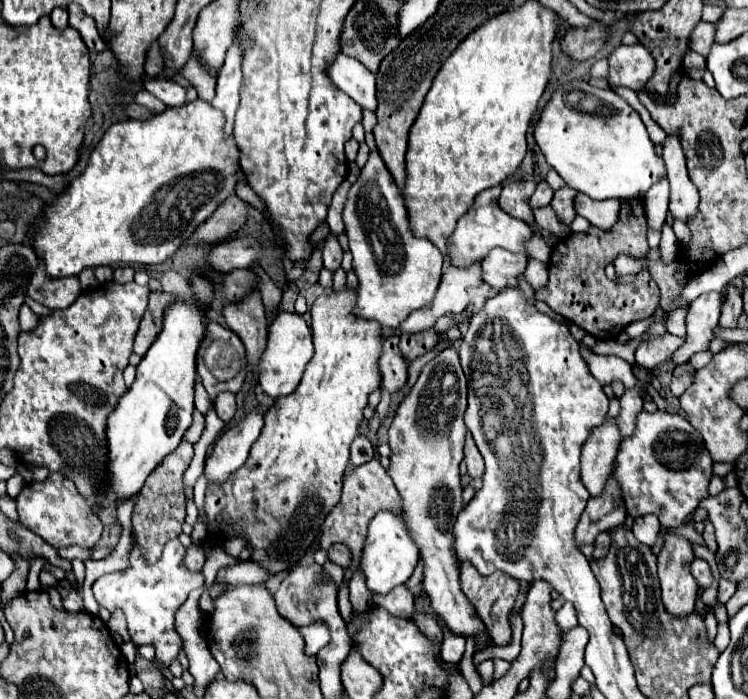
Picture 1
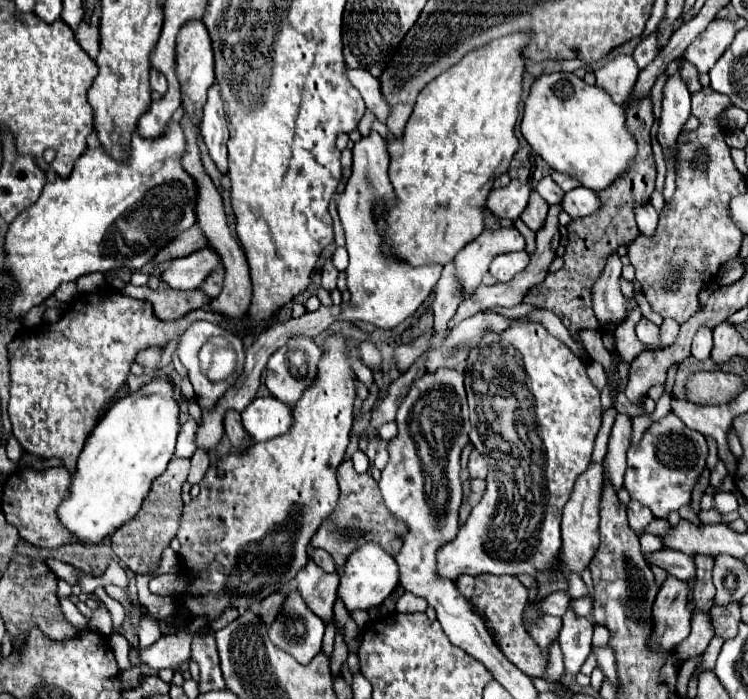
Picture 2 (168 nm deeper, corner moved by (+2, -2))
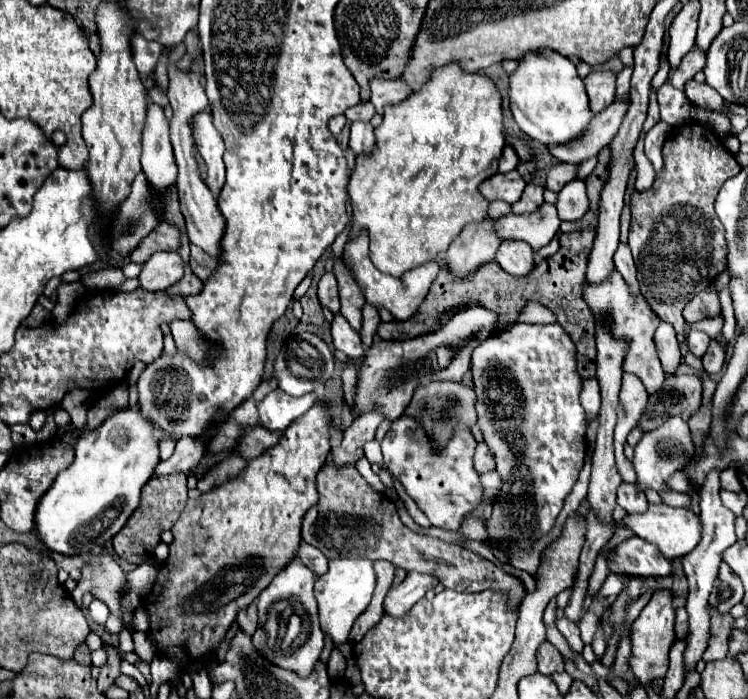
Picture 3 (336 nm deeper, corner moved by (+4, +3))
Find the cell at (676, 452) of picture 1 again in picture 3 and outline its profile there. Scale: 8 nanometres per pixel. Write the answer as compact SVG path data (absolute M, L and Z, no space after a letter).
M673 416L667 422L663 422L663 426L645 432L645 436L641 438L641 442L635 446L635 454L633 454L633 466L637 472L637 486L639 490L655 490L655 492L663 492L669 490L669 476L675 474L677 470L685 470L685 466L689 466L695 458L695 444L691 440L691 432L689 426L683 418Z

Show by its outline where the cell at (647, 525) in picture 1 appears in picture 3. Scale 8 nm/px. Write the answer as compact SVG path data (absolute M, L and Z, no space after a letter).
M621 484L617 490L617 504L625 508L629 514L639 514L647 510L647 498L635 484Z

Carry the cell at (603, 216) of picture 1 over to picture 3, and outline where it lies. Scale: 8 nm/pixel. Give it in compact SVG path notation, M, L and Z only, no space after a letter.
M571 180L557 200L557 210L561 220L579 220L589 210L589 200L583 180Z

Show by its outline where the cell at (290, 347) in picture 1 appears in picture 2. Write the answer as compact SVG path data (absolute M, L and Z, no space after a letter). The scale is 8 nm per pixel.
M293 337L287 341L285 347L281 347L279 351L275 351L267 363L267 373L265 373L265 385L269 389L269 393L277 399L281 399L283 403L295 405L301 395L313 385L315 377L317 377L317 365L321 359L321 349L315 345L315 341L311 337Z

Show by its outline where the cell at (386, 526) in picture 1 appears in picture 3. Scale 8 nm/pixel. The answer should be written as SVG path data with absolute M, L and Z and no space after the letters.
M339 558L329 562L329 570L315 580L315 598L319 606L319 622L323 632L331 634L335 644L343 644L349 636L349 630L355 622L355 618L369 606L373 590L375 590L375 570L373 570L373 560L365 558Z

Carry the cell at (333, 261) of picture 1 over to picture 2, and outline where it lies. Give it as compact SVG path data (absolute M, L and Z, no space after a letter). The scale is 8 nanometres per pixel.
M331 259L325 261L325 267L323 267L323 283L321 283L321 287L327 289L329 293L331 293L333 289L337 289L337 269L333 267Z

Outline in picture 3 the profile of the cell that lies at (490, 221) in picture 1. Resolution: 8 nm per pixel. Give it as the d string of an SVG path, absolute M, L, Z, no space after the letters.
M505 146L505 150L503 150L503 156L501 156L501 160L499 160L499 172L511 172L511 170L515 170L515 166L517 166L517 152L511 148L511 146Z

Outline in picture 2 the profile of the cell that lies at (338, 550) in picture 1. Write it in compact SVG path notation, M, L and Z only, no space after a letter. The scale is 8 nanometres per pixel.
M313 549L313 551L311 551L311 559L313 559L323 571L335 573L335 563L333 563L333 559L331 559L331 555L329 555L327 551L323 551L323 549Z

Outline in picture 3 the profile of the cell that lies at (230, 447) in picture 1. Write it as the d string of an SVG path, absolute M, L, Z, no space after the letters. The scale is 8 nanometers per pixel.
M277 388L277 390L269 392L261 402L257 402L259 424L271 432L285 430L293 420L303 416L317 402L317 398L319 396L315 392L293 398L293 396L285 394L281 388Z

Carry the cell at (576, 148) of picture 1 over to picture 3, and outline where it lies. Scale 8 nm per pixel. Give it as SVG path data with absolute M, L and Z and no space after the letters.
M553 50L529 52L519 62L519 68L511 74L511 112L517 126L533 140L545 146L559 146L571 140L577 140L587 130L589 122L595 118L595 112L589 106L589 96L585 84L577 74L577 68L555 54Z

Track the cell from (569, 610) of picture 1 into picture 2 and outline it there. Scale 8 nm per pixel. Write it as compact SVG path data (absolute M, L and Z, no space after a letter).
M587 595L587 597L581 597L581 599L573 599L571 607L575 609L577 615L591 615L591 611L593 611L593 595Z

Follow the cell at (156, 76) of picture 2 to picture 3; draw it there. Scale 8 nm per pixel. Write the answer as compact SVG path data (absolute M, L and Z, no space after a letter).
M135 34L131 38L133 42L133 54L135 54L135 66L139 70L139 74L143 76L153 76L155 66L163 54L163 44L155 42L155 40L145 40L143 36Z

